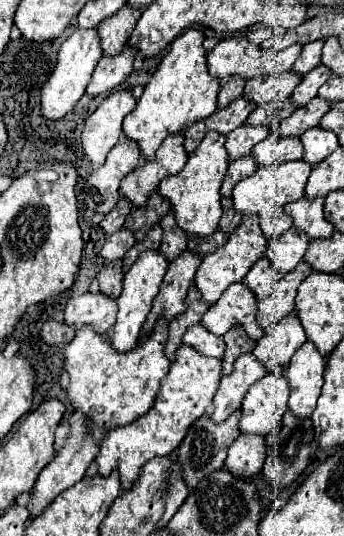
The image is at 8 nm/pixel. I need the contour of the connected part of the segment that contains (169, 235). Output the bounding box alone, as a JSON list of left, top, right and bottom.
[159,213,187,261]

